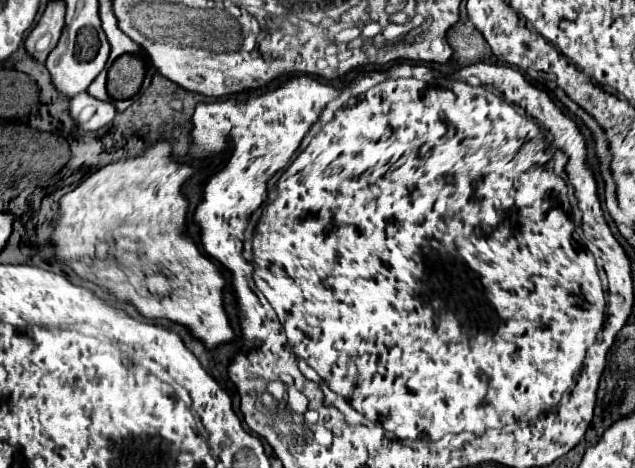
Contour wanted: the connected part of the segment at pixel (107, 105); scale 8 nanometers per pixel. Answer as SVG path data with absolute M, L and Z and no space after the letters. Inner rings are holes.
M82 92L76 98L72 98L68 110L78 128L86 132L100 130L102 126L110 124L116 116L116 108L112 102L100 102L92 98L88 92Z

